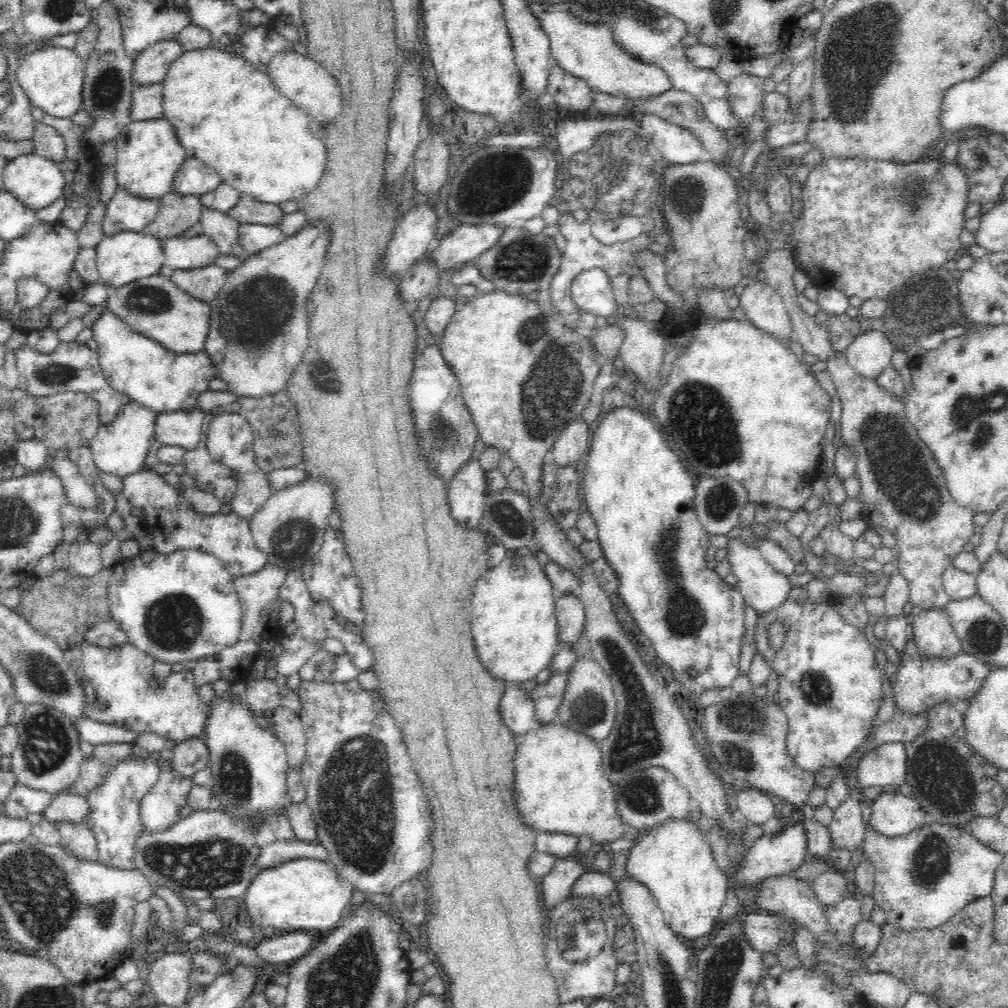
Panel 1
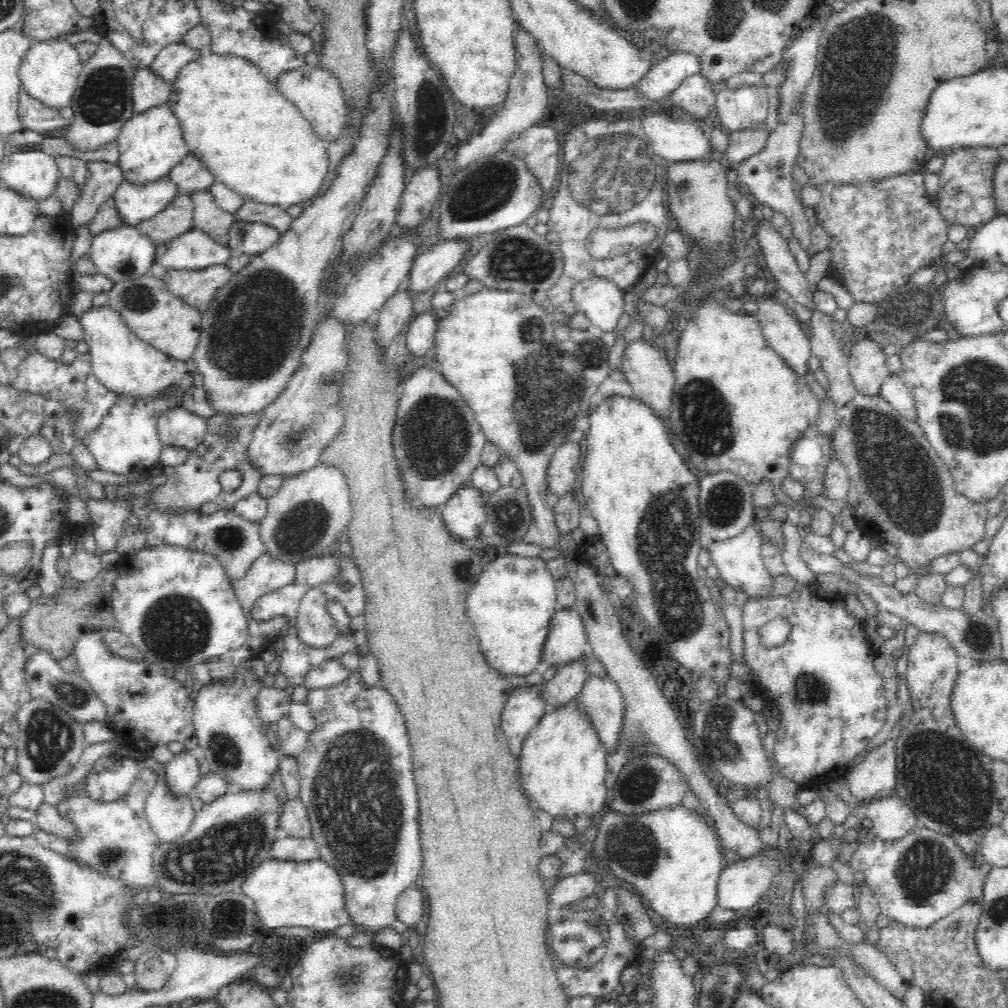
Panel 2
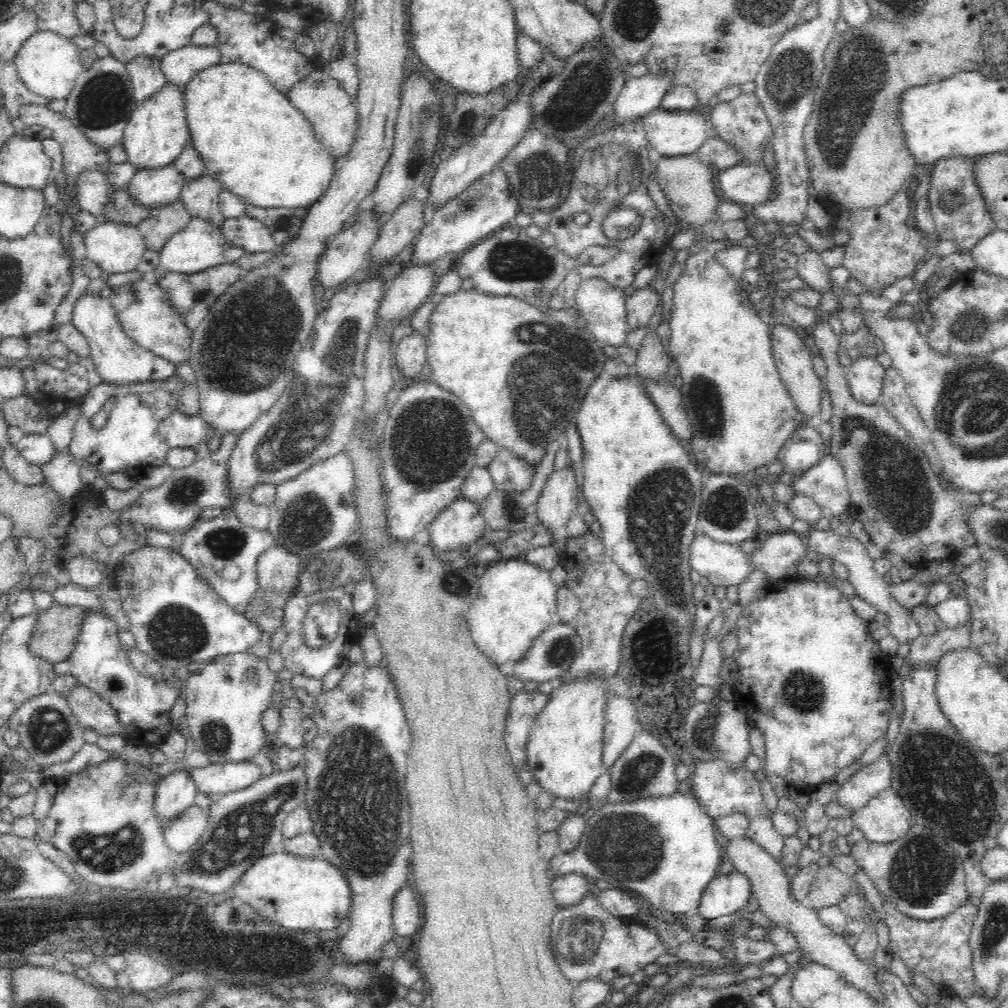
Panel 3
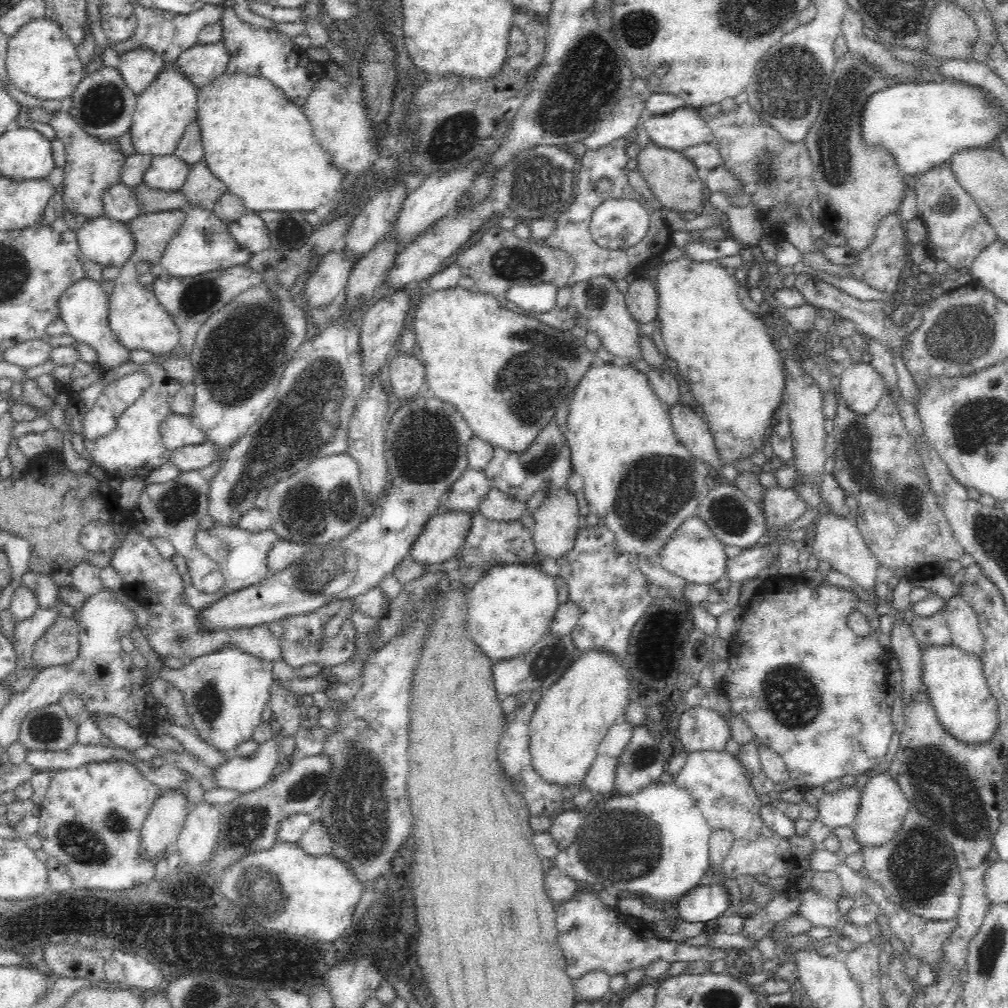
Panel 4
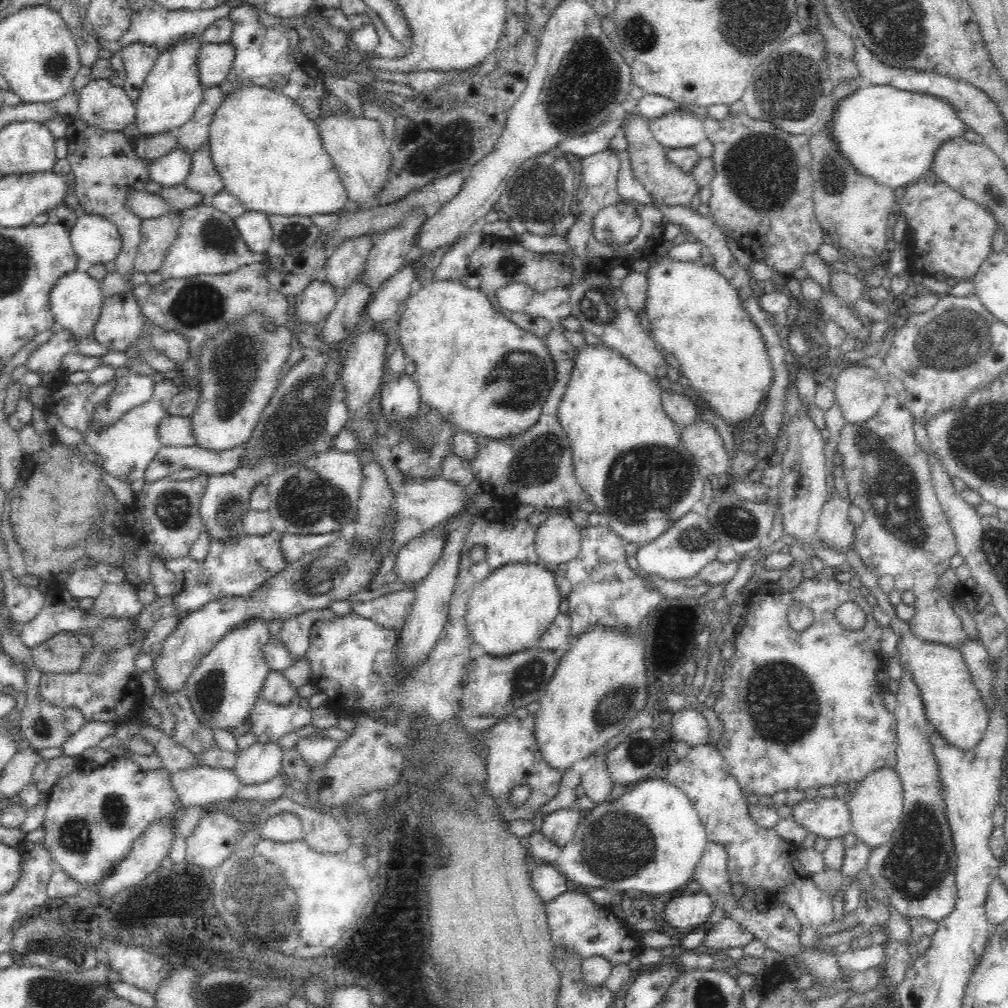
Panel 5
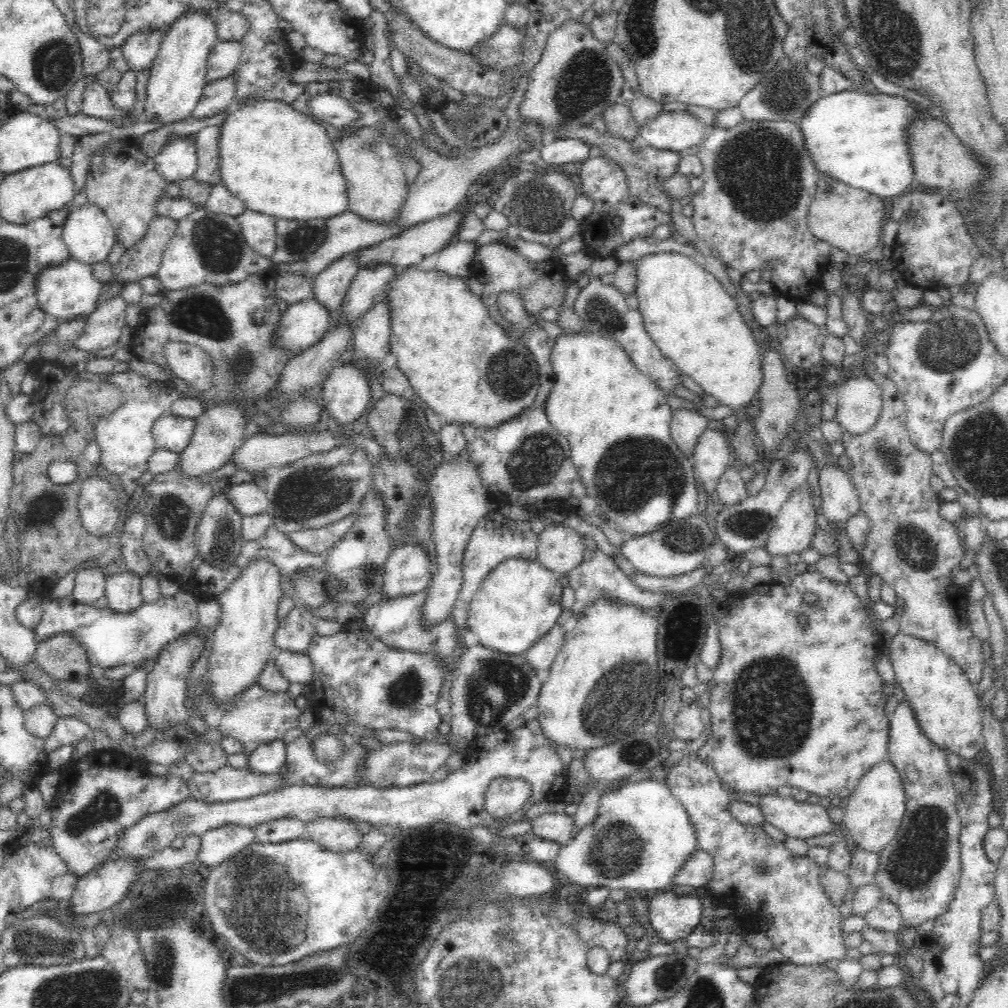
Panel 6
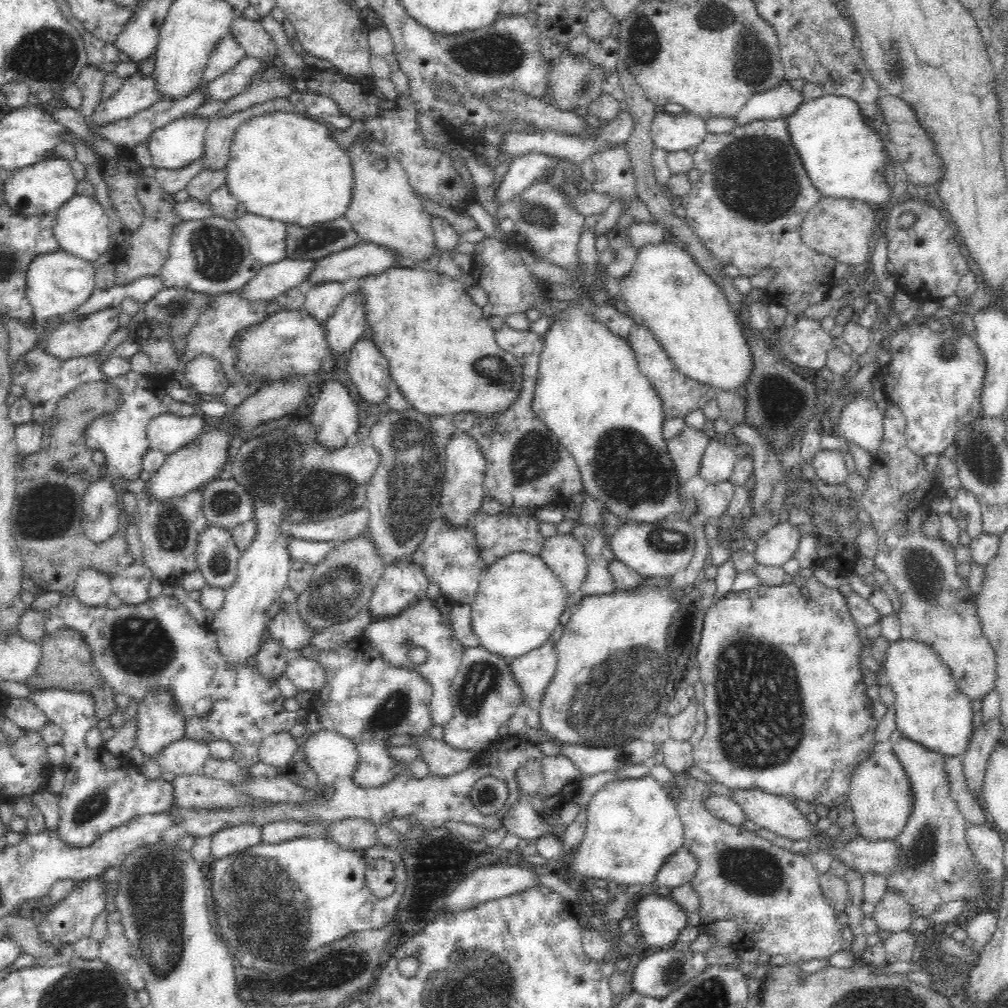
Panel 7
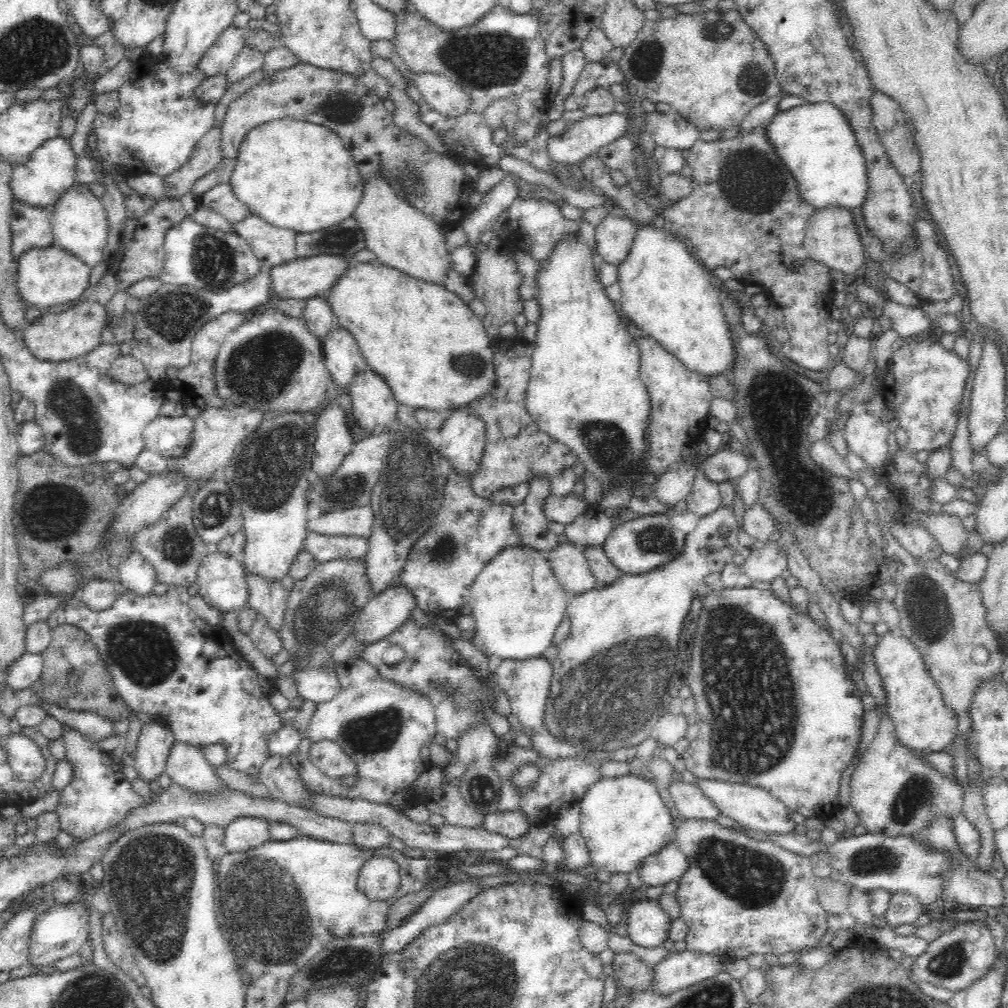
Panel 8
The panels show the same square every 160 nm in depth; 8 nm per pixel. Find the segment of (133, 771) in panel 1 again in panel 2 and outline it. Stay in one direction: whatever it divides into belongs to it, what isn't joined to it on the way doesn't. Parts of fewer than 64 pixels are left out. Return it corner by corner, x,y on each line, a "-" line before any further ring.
140,768
124,796
110,801
92,800
83,789
82,779
76,794
57,805
62,817
73,822
83,837
80,843
71,849
72,859
81,865
90,865
104,875
120,877
132,886
148,886
156,884
151,867
151,854
161,841
156,837
145,817
145,800
154,790
158,782
158,774
152,768

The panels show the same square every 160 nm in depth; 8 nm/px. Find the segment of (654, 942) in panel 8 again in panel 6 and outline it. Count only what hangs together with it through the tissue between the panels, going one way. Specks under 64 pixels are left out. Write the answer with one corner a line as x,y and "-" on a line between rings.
674,892
658,894
649,903
649,922
664,942
674,942
685,938
701,922
702,897
700,895
676,895

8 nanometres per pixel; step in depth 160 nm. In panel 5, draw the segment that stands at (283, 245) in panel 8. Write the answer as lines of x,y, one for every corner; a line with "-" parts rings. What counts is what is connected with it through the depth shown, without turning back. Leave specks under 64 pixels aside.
247,210
233,222
251,252
265,253
268,250
273,240
273,230
266,214

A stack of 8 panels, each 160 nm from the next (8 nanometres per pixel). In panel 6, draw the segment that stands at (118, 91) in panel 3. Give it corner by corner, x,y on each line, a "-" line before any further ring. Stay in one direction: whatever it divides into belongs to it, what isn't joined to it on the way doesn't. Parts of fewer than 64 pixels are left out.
93,76
90,78
82,94
81,113
111,122
111,124
124,124
129,111
118,107
110,92
105,89

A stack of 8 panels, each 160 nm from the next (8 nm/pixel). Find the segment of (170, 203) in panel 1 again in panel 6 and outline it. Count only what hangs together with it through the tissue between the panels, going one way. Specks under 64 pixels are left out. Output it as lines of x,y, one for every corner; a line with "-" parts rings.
154,216
146,235
122,255
113,267
112,277
124,283
142,282
146,276
155,276
160,269
164,250
176,236
177,221

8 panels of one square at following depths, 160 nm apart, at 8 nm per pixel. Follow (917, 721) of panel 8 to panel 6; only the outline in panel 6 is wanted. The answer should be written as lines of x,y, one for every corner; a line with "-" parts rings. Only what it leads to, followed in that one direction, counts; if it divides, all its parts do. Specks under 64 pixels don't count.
900,630
886,645
886,652
895,671
895,682
904,690
904,699
913,705
918,723
930,741
966,760
983,754
982,710
977,690
962,667
935,644

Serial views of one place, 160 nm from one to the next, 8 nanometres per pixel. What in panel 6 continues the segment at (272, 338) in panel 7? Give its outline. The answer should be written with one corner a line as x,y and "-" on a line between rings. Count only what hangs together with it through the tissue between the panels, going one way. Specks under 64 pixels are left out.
314,296
286,304
279,318
280,326
276,328
278,341
293,355
308,350
329,329
329,312

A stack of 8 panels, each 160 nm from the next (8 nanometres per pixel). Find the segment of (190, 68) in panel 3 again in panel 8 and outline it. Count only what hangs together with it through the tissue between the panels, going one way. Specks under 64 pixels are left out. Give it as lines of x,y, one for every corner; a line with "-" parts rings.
234,25
226,28
220,34
220,38
210,46
210,50
202,56
202,60
198,64
199,71
205,78
225,75
234,63
234,58
245,47
242,28

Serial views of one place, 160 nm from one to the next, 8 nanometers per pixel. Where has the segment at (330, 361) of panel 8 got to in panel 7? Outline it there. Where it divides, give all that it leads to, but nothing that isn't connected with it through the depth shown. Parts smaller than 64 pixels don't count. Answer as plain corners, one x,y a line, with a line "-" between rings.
361,290
346,294
336,307
334,314
326,320
326,340
328,348
335,355
348,358
350,348
356,344
356,339
370,327
368,323
368,295

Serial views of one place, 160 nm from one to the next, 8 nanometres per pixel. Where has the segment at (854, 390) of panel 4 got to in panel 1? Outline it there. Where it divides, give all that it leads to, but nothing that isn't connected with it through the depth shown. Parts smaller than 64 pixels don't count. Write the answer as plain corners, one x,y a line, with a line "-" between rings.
869,330
854,337
846,348
846,363
868,379
875,379
883,368
891,365
895,347
884,332

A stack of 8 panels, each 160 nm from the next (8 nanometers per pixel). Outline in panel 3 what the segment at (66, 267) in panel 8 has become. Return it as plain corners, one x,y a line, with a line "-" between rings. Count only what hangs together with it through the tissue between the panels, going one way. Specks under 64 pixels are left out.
84,292
74,306
71,321
88,342
90,357
95,371
100,375
101,382
111,384
111,386
124,386
124,384
168,380
176,375
176,370
178,370
176,364
136,344
131,336
124,332
108,297
103,297
100,293

